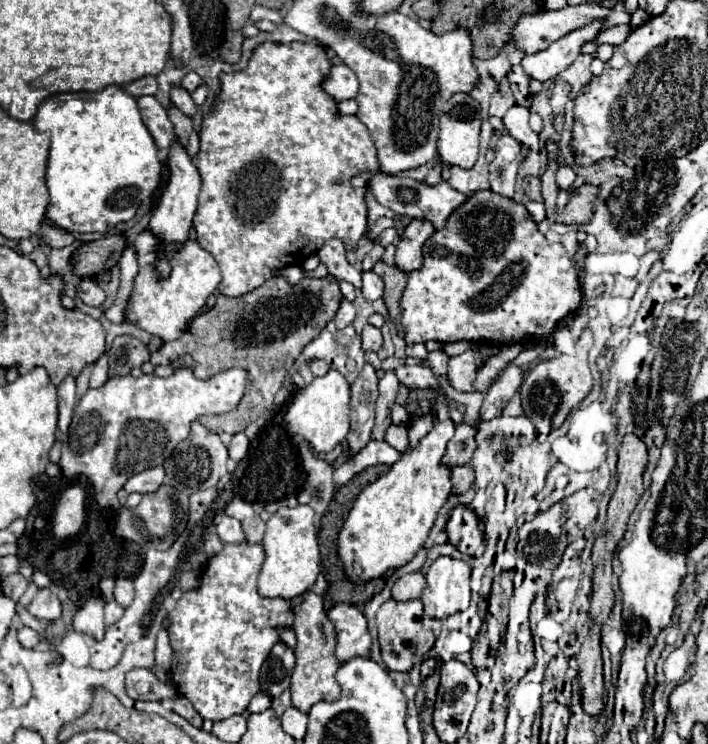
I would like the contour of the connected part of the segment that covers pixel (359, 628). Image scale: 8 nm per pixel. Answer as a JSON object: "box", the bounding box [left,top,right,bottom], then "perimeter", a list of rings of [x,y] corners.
{"box":[328,604,370,662],"perimeter":[[[336,604],[328,612],[330,622],[336,628],[338,644],[336,658],[338,662],[348,662],[356,656],[370,656],[370,632],[366,626],[364,614],[352,604]]]}

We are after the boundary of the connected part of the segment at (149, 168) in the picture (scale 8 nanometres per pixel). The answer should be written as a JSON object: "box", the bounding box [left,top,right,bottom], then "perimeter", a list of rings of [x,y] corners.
{"box":[34,86,160,232],"perimeter":[[[106,86],[100,92],[62,92],[46,98],[34,118],[38,132],[52,132],[52,146],[48,158],[46,184],[50,190],[50,204],[46,218],[68,232],[110,232],[116,224],[134,218],[140,202],[150,198],[160,182],[160,160],[154,138],[144,126],[136,98],[120,86]]]}

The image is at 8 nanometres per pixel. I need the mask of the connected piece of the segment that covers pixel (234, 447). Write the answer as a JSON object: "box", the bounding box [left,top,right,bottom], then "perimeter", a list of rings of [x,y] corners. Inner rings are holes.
{"box":[228,432,248,462],"perimeter":[[[244,432],[234,434],[232,436],[232,444],[230,444],[228,450],[230,450],[230,458],[240,462],[246,456],[246,452],[248,452],[248,438],[246,438],[246,434]]]}

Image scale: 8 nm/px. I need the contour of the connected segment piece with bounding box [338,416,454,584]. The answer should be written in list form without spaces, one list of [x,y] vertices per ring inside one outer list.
[[[436,416],[432,432],[428,432],[414,450],[402,454],[402,460],[392,464],[384,476],[360,492],[338,534],[338,556],[348,582],[362,584],[380,578],[390,568],[408,564],[422,548],[438,510],[452,490],[450,468],[440,464],[452,434],[454,422]]]

